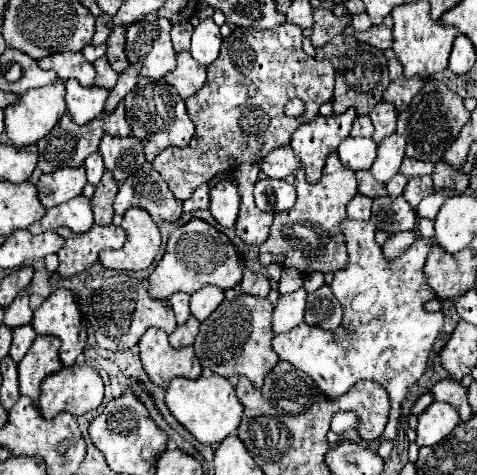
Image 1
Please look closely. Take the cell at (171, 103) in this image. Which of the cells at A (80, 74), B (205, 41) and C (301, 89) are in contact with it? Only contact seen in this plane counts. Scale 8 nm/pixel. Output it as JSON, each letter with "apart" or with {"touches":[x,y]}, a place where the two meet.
{"A":"apart","B":"apart","C":{"touches":[190,140]}}

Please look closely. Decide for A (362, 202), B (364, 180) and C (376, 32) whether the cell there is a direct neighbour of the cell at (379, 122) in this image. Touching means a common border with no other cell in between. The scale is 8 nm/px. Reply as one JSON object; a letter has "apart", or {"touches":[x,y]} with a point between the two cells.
{"A":"apart","B":"apart","C":"apart"}

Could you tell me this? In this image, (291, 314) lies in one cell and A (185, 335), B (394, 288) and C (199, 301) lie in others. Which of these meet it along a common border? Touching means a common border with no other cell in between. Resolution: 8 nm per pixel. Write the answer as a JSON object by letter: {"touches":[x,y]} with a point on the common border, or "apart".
{"A":"apart","B":{"touches":[289,329]},"C":"apart"}

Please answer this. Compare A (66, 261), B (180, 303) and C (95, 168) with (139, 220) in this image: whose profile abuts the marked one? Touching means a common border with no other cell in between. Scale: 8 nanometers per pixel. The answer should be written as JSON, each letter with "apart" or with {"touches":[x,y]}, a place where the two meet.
{"A":{"touches":[115,248]},"B":"apart","C":"apart"}

